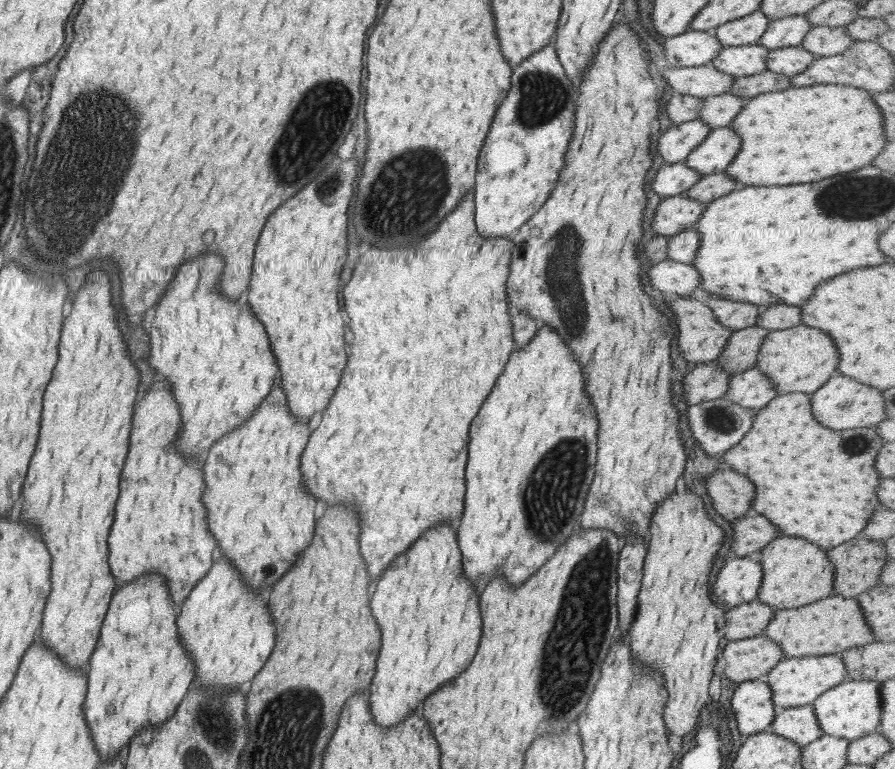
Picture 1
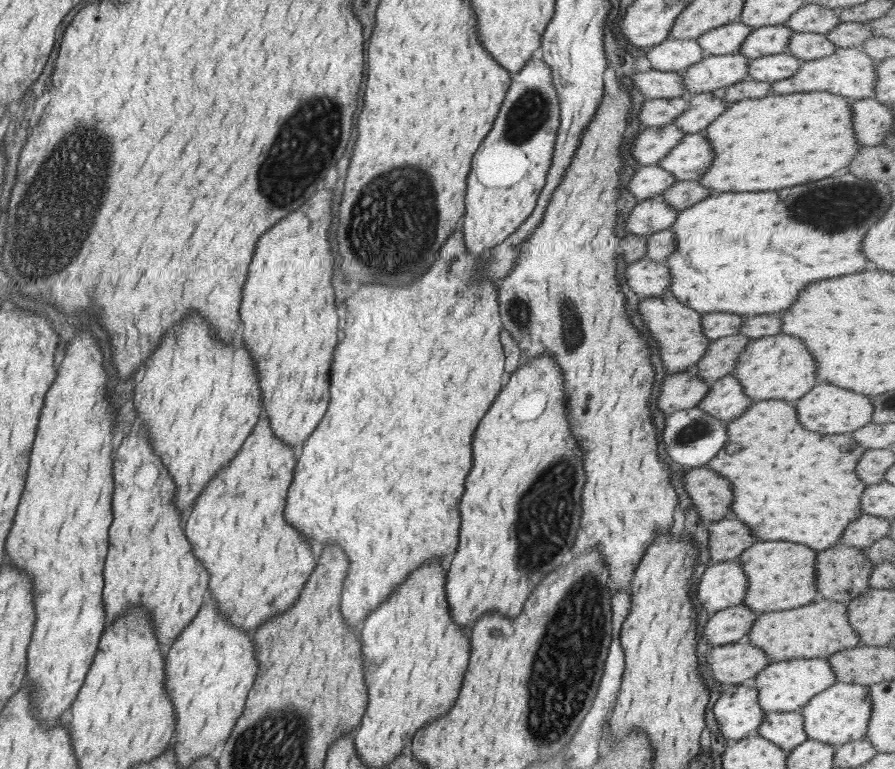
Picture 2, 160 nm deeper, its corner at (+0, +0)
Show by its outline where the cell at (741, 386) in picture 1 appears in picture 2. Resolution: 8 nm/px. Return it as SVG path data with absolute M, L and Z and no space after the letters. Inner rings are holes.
M733 374L718 378L709 385L706 396L696 407L719 420L734 419L754 403L743 395L742 388Z

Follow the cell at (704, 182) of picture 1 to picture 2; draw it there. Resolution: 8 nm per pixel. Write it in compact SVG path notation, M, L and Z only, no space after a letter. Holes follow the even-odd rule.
M683 180L671 183L660 195L660 200L680 211L713 194L711 190L701 186L697 180Z

